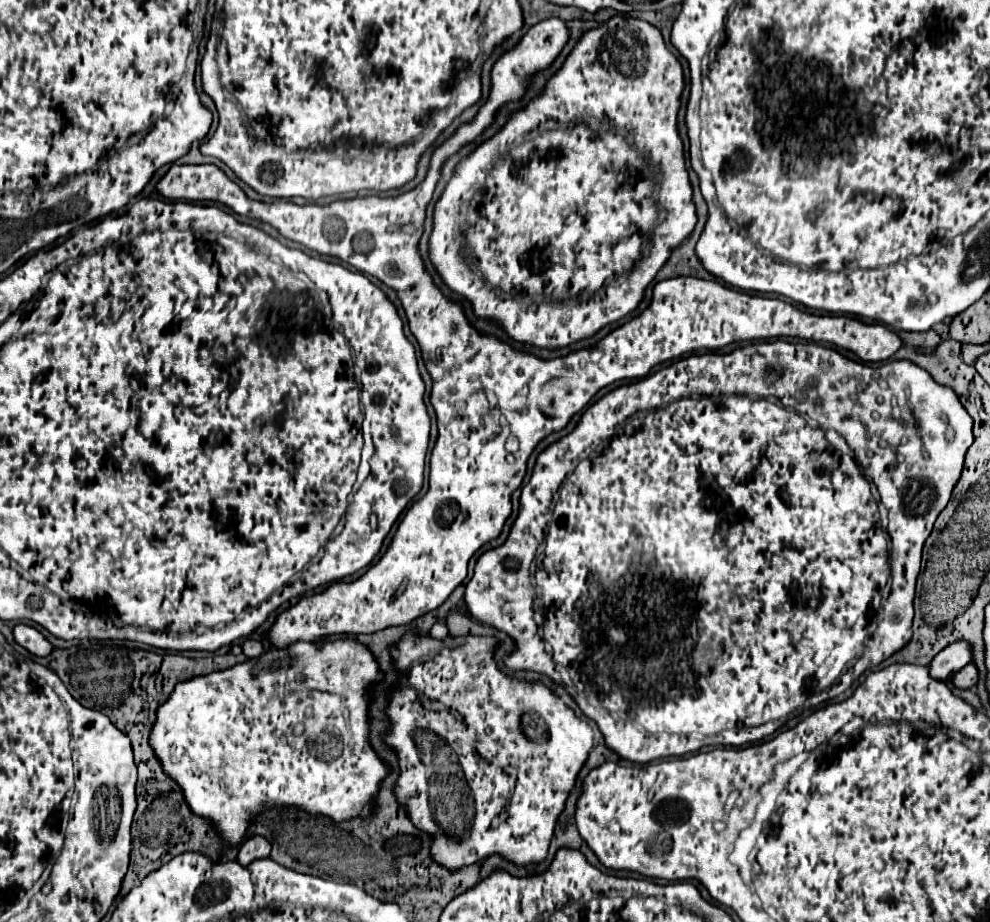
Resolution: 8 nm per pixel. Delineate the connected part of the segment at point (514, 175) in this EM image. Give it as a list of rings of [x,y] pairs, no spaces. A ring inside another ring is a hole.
[[[615,14],[615,16],[611,16],[605,24],[601,24],[601,26],[597,26],[597,28],[591,28],[591,30],[583,32],[583,36],[579,38],[579,42],[577,42],[577,44],[573,46],[573,50],[567,54],[567,58],[565,58],[563,66],[561,66],[561,68],[551,76],[551,80],[547,82],[545,90],[537,96],[537,102],[535,102],[535,98],[533,98],[525,108],[515,110],[515,112],[509,116],[507,124],[505,124],[505,126],[503,126],[503,128],[501,128],[493,138],[489,138],[489,140],[481,142],[481,144],[479,144],[479,146],[477,146],[469,156],[461,158],[461,160],[457,162],[457,166],[453,168],[453,176],[451,176],[451,180],[447,182],[447,186],[445,186],[445,190],[443,190],[443,196],[441,196],[441,198],[439,198],[439,202],[435,204],[435,210],[433,210],[433,232],[431,232],[431,236],[429,236],[429,260],[431,260],[431,264],[435,266],[437,274],[441,276],[441,280],[447,284],[447,288],[449,288],[451,292],[455,292],[455,294],[463,296],[465,300],[469,300],[469,304],[471,304],[471,308],[473,308],[473,314],[475,314],[477,318],[481,318],[481,320],[489,320],[489,322],[497,322],[513,342],[529,344],[529,346],[535,346],[535,348],[559,350],[559,348],[565,348],[565,346],[569,346],[569,344],[575,344],[575,342],[581,342],[581,340],[593,338],[601,328],[605,328],[605,326],[609,326],[609,324],[613,324],[613,322],[617,322],[617,320],[625,318],[627,314],[631,314],[631,312],[639,306],[639,302],[641,302],[641,300],[643,300],[643,296],[645,296],[647,286],[655,280],[657,272],[659,272],[659,270],[663,268],[663,264],[669,260],[669,256],[671,256],[672,251],[692,233],[698,221],[697,212],[695,212],[695,202],[693,202],[693,188],[691,188],[689,172],[685,167],[683,142],[681,142],[681,136],[679,136],[679,132],[677,132],[677,114],[679,114],[679,108],[681,108],[681,94],[683,94],[683,88],[685,88],[683,68],[681,68],[679,60],[675,58],[675,54],[673,54],[671,50],[667,50],[665,40],[663,40],[663,34],[661,34],[661,30],[659,30],[657,26],[653,26],[653,24],[645,22],[645,24],[643,24],[643,26],[645,26],[645,28],[643,28],[643,32],[635,32],[635,40],[639,42],[639,46],[637,46],[637,48],[633,48],[633,44],[631,44],[631,42],[629,42],[629,44],[625,44],[625,42],[617,36],[617,28],[621,28],[621,26],[625,26],[625,24],[627,24],[627,16],[623,16],[623,14]],[[589,117],[598,118],[599,125],[597,129],[589,126],[587,120]],[[547,122],[555,122],[555,124],[559,124],[559,126],[569,124],[569,126],[565,126],[565,128],[559,128],[559,126],[555,126],[555,128],[541,128],[541,126],[547,126]]]

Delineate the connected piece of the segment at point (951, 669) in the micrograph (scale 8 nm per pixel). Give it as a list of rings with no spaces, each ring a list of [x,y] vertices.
[[[953,642],[929,662],[929,674],[947,682],[955,672],[971,662],[971,646],[967,642]]]

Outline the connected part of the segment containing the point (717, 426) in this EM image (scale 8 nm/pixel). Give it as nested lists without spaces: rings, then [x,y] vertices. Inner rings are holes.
[[[777,340],[777,342],[757,342],[757,344],[747,344],[747,346],[743,346],[743,348],[735,348],[735,350],[733,350],[733,352],[731,352],[731,353],[730,353],[730,354],[729,354],[729,353],[728,353],[728,354],[711,354],[711,352],[707,352],[707,354],[701,354],[701,356],[699,356],[699,354],[693,354],[693,356],[687,356],[687,358],[681,358],[681,360],[677,360],[677,362],[675,362],[675,364],[671,364],[671,366],[667,366],[667,368],[661,368],[661,370],[657,370],[657,372],[655,372],[655,374],[651,374],[651,376],[645,376],[645,378],[641,378],[641,380],[637,380],[637,382],[631,382],[631,384],[623,384],[623,386],[619,386],[619,388],[615,388],[615,390],[611,390],[611,392],[609,392],[609,394],[605,394],[605,396],[603,396],[603,398],[599,398],[599,400],[597,400],[597,402],[595,402],[595,404],[593,404],[593,406],[589,406],[589,408],[587,408],[587,410],[585,410],[585,412],[583,412],[583,416],[581,416],[581,418],[579,418],[579,422],[577,422],[577,426],[575,426],[575,430],[573,430],[573,432],[569,432],[569,434],[565,434],[565,436],[563,436],[563,438],[561,438],[561,440],[557,440],[557,442],[553,442],[553,444],[549,444],[549,446],[547,446],[547,448],[545,448],[545,450],[543,450],[543,452],[541,452],[541,454],[539,454],[539,456],[537,456],[537,462],[535,462],[535,468],[533,468],[533,474],[531,474],[531,478],[529,478],[529,482],[527,482],[527,484],[525,484],[525,486],[523,486],[523,490],[521,490],[521,495],[520,495],[520,504],[521,504],[521,508],[519,508],[519,516],[517,516],[517,519],[516,519],[516,521],[515,521],[515,522],[514,522],[514,525],[513,525],[513,527],[512,527],[512,529],[511,529],[511,532],[510,532],[510,534],[509,534],[509,537],[508,537],[508,538],[507,538],[507,540],[505,540],[505,544],[503,544],[503,546],[499,546],[499,548],[491,548],[491,550],[487,550],[487,552],[483,552],[483,554],[481,554],[481,556],[479,556],[479,560],[477,560],[477,564],[475,564],[475,574],[473,574],[473,578],[471,578],[471,580],[469,580],[469,584],[467,584],[467,588],[465,588],[465,606],[467,606],[467,612],[469,612],[469,616],[471,616],[471,618],[475,618],[475,620],[477,620],[477,622],[481,622],[481,624],[489,624],[489,626],[493,626],[493,628],[497,628],[497,630],[501,630],[501,632],[505,632],[505,634],[507,634],[507,636],[511,636],[511,638],[513,638],[513,642],[515,642],[515,650],[511,650],[511,652],[509,652],[509,656],[505,656],[505,658],[503,658],[503,662],[505,662],[505,666],[507,666],[507,668],[511,668],[511,670],[527,670],[527,672],[537,672],[537,674],[545,674],[545,676],[549,676],[549,678],[551,678],[551,680],[553,680],[553,682],[555,682],[555,684],[561,684],[561,686],[563,686],[563,688],[565,688],[565,690],[567,690],[567,694],[569,694],[569,696],[571,696],[571,698],[573,698],[573,700],[575,700],[575,702],[577,702],[577,706],[579,706],[579,708],[581,708],[581,712],[583,712],[583,714],[585,714],[585,716],[587,716],[587,718],[591,718],[591,720],[595,720],[595,722],[597,722],[597,726],[599,726],[599,730],[601,730],[601,734],[603,734],[603,738],[605,738],[605,746],[607,746],[607,748],[609,748],[609,750],[613,750],[613,752],[615,752],[615,754],[619,754],[619,758],[623,758],[623,760],[631,760],[631,762],[651,762],[651,760],[657,760],[657,758],[667,758],[667,756],[676,756],[676,757],[682,757],[682,756],[683,756],[683,755],[685,755],[685,754],[687,754],[687,752],[697,752],[697,750],[699,750],[699,748],[703,748],[703,746],[717,746],[717,744],[723,744],[723,746],[745,746],[745,744],[753,744],[753,742],[757,742],[757,740],[761,740],[761,736],[765,736],[765,734],[773,734],[773,732],[775,732],[775,730],[777,730],[777,728],[781,728],[781,726],[783,726],[783,722],[777,722],[777,720],[781,720],[781,718],[787,718],[787,716],[789,716],[789,714],[791,714],[791,712],[795,712],[795,710],[799,710],[799,708],[803,708],[803,706],[815,706],[815,702],[823,702],[823,700],[831,700],[831,698],[835,698],[835,696],[839,696],[839,694],[841,694],[841,692],[845,692],[845,690],[847,690],[847,688],[849,688],[849,686],[851,686],[851,684],[853,684],[853,682],[855,682],[855,680],[857,680],[857,678],[859,678],[859,676],[861,676],[861,674],[863,674],[863,672],[865,672],[865,670],[867,670],[867,668],[875,668],[875,666],[879,666],[879,664],[881,664],[881,662],[883,662],[883,660],[887,660],[887,658],[889,658],[889,656],[891,656],[891,654],[895,654],[895,652],[897,652],[897,650],[901,650],[901,648],[903,648],[903,646],[905,646],[905,644],[907,644],[907,642],[909,642],[909,638],[911,638],[911,622],[913,622],[913,598],[915,598],[915,580],[917,580],[917,574],[919,574],[919,568],[921,568],[921,550],[923,550],[923,544],[925,544],[925,540],[927,540],[927,536],[929,536],[929,534],[931,534],[931,528],[933,528],[933,522],[935,522],[935,518],[937,518],[937,516],[939,516],[939,512],[941,512],[941,510],[943,510],[943,508],[945,508],[945,506],[947,506],[947,502],[949,502],[949,498],[951,498],[951,490],[953,490],[953,486],[955,486],[955,482],[957,482],[957,480],[959,480],[959,476],[961,476],[961,470],[963,470],[963,462],[965,462],[965,454],[967,454],[967,450],[969,450],[969,446],[971,446],[971,444],[973,444],[973,430],[971,430],[971,428],[973,428],[973,418],[971,418],[971,416],[969,416],[969,414],[967,414],[967,410],[965,410],[965,408],[963,408],[963,404],[961,404],[961,402],[959,402],[959,398],[957,398],[957,394],[955,394],[955,392],[953,392],[953,390],[951,390],[951,388],[945,388],[945,386],[941,386],[941,384],[937,384],[937,382],[935,382],[935,380],[933,380],[933,378],[931,378],[931,374],[927,374],[927,370],[923,370],[923,368],[919,368],[919,366],[915,366],[915,364],[913,364],[913,362],[909,362],[909,360],[895,360],[895,362],[889,362],[889,364],[885,364],[885,365],[883,365],[883,366],[879,366],[879,368],[871,368],[871,366],[868,366],[868,365],[865,365],[865,364],[864,364],[864,363],[861,363],[861,362],[857,362],[857,361],[854,361],[854,360],[849,360],[849,358],[845,358],[845,356],[841,356],[841,354],[839,354],[839,352],[837,352],[837,350],[833,350],[833,348],[821,348],[821,346],[817,346],[817,344],[791,344],[791,342],[783,342],[783,340]],[[777,368],[779,368],[779,370],[781,370],[781,372],[779,372],[779,378],[777,378],[777,380],[773,380],[773,382],[771,382],[771,383],[767,383],[767,382],[766,382],[766,381],[765,381],[765,377],[766,377],[766,375],[767,375],[767,374],[769,374],[769,373],[770,373],[770,372],[775,372],[775,370],[777,370]],[[851,390],[853,390],[853,392],[855,392],[855,394],[857,394],[857,396],[859,396],[859,404],[861,404],[861,410],[859,410],[859,404],[855,404],[855,402],[851,402],[851,400],[849,400],[849,392],[851,392]],[[769,396],[774,396],[774,397],[776,397],[776,398],[785,398],[785,397],[787,397],[787,398],[785,398],[785,400],[783,400],[783,402],[785,402],[785,406],[793,406],[793,408],[795,408],[795,410],[793,410],[793,408],[785,408],[785,406],[779,406],[779,404],[773,404],[773,402],[771,402],[771,400],[767,400],[767,398],[769,398]],[[805,418],[813,418],[813,420],[819,420],[819,422],[821,422],[821,426],[823,426],[823,428],[825,428],[825,430],[827,430],[827,428],[833,428],[833,430],[837,430],[837,432],[839,432],[839,434],[841,434],[841,436],[843,436],[843,438],[845,438],[845,440],[847,440],[847,446],[849,446],[849,448],[851,448],[851,450],[853,450],[853,454],[855,454],[855,458],[857,458],[857,462],[859,462],[859,464],[857,464],[857,462],[855,462],[855,458],[843,458],[843,456],[839,456],[839,454],[837,454],[837,452],[835,452],[835,448],[833,448],[833,446],[831,446],[831,444],[829,444],[829,442],[827,442],[827,438],[825,438],[825,434],[823,434],[823,430],[821,430],[821,428],[813,428],[813,426],[809,426],[809,424],[807,424],[807,420],[805,420]],[[859,466],[861,466],[861,468],[863,468],[863,472],[865,472],[865,474],[867,474],[867,476],[871,476],[871,480],[873,480],[873,484],[875,484],[875,486],[877,486],[877,492],[879,492],[879,500],[881,500],[881,502],[883,502],[883,504],[885,504],[885,506],[887,506],[887,508],[889,508],[889,530],[887,530],[887,532],[889,532],[889,536],[891,536],[891,549],[890,549],[890,556],[889,556],[889,562],[887,562],[887,538],[885,538],[885,532],[883,532],[883,530],[881,530],[881,526],[879,526],[879,508],[877,508],[877,498],[875,498],[875,496],[873,496],[873,492],[871,492],[871,482],[869,482],[869,480],[867,480],[867,478],[865,478],[865,476],[863,476],[863,472],[861,472],[861,468],[859,468]],[[531,562],[533,562],[533,564],[535,564],[535,588],[533,588],[533,590],[531,590],[531,582],[529,582],[529,566],[531,566]],[[889,566],[891,566],[891,578],[893,578],[893,582],[891,582],[891,596],[889,596],[889,598],[887,598],[887,600],[885,600],[885,602],[883,602],[883,596],[881,596],[881,590],[883,590],[883,586],[885,586],[885,584],[887,584],[887,578],[889,578]],[[537,594],[539,594],[539,596],[541,596],[541,608],[543,608],[543,628],[541,628],[541,630],[543,630],[543,636],[539,636],[539,628],[537,628],[537,624],[535,624],[535,622],[533,622],[533,608],[531,608],[531,602],[533,602],[533,598],[535,598],[535,596],[537,596]],[[881,608],[885,608],[885,616],[883,616],[883,620],[881,620],[881,622],[879,622],[879,626],[877,626],[877,628],[875,628],[875,632],[873,632],[873,634],[871,634],[871,624],[875,624],[875,620],[877,620],[877,616],[879,616],[879,614],[881,614],[881,612],[883,612],[883,610],[881,610]]]

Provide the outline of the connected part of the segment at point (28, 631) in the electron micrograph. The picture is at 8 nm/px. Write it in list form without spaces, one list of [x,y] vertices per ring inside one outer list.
[[[17,624],[13,628],[13,636],[15,636],[15,642],[21,644],[23,648],[27,648],[29,652],[33,652],[35,656],[47,656],[53,646],[51,642],[39,632],[35,630],[33,626],[27,626],[27,624]]]

